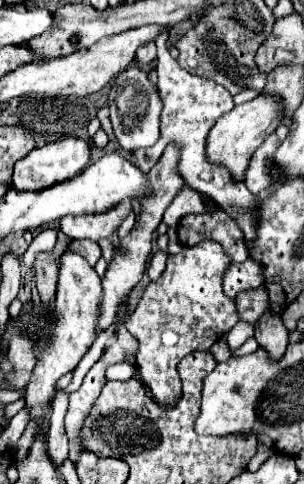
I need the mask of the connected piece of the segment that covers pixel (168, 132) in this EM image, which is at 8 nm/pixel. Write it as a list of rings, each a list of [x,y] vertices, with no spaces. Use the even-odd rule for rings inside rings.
[[[165,36],[157,38],[157,76],[159,76],[159,98],[163,100],[163,112],[161,112],[161,138],[151,148],[135,150],[135,162],[143,172],[149,172],[159,156],[163,154],[163,148],[167,142],[177,142],[181,146],[181,160],[179,160],[179,172],[185,178],[185,184],[193,190],[211,196],[217,204],[225,208],[225,212],[239,224],[239,228],[245,232],[247,244],[251,246],[257,236],[259,228],[259,204],[261,198],[257,194],[247,192],[247,186],[243,180],[231,178],[231,172],[223,168],[221,164],[211,164],[207,160],[205,144],[207,144],[207,132],[215,126],[215,122],[233,110],[233,96],[219,84],[207,78],[199,78],[195,74],[189,74],[187,70],[179,68],[177,62],[167,52],[167,40]]]

